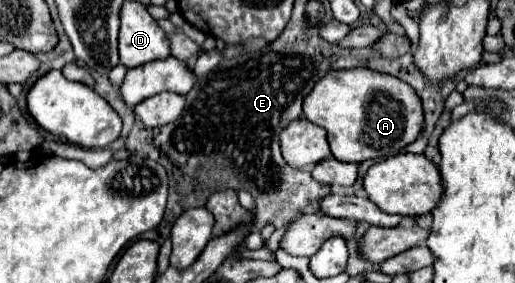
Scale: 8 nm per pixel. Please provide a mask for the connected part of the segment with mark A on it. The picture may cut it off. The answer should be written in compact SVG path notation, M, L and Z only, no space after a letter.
M346 69L346 71L332 71L328 77L322 77L312 93L304 99L304 117L326 129L328 143L332 149L334 159L344 163L362 163L366 159L386 159L400 153L406 145L414 143L424 127L424 113L422 103L416 91L390 75L372 73L370 69Z

